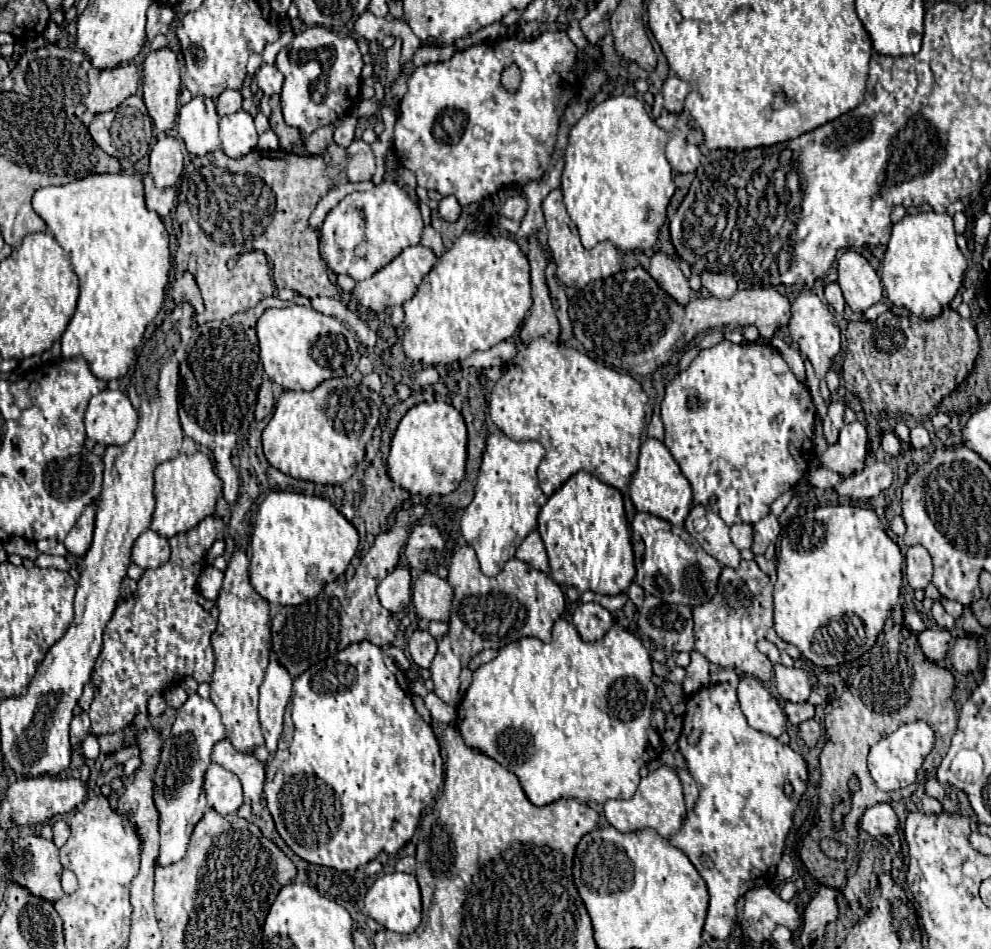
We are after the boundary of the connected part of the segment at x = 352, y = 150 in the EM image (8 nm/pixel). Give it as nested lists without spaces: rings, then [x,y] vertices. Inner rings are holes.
[[[355,139],[347,147],[347,177],[351,183],[369,181],[375,173],[375,155],[371,151],[371,145],[367,145],[361,139]]]

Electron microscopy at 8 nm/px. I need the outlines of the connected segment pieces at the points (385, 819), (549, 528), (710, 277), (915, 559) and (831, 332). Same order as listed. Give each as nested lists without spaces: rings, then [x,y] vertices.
[[[361,641],[361,643],[351,643],[347,649],[343,649],[343,651],[339,651],[335,657],[329,657],[327,661],[321,661],[321,663],[315,663],[313,667],[309,667],[309,671],[305,671],[303,675],[299,675],[295,681],[293,681],[293,689],[292,689],[292,697],[291,701],[287,707],[291,707],[291,713],[293,713],[293,720],[291,715],[291,721],[295,723],[295,735],[293,735],[293,741],[291,741],[291,747],[289,747],[289,751],[291,751],[291,755],[289,755],[289,759],[279,767],[279,771],[277,771],[277,775],[275,775],[275,779],[271,781],[271,785],[269,787],[265,787],[265,799],[267,799],[267,805],[269,805],[269,811],[271,811],[271,815],[273,815],[273,819],[275,819],[275,827],[277,827],[277,831],[279,831],[279,835],[285,839],[285,843],[301,857],[301,859],[305,859],[305,861],[309,861],[309,863],[315,863],[315,865],[323,865],[323,867],[333,867],[333,869],[337,869],[337,871],[349,871],[349,873],[353,873],[353,871],[357,871],[357,867],[361,867],[361,865],[367,865],[369,861],[373,861],[375,857],[377,857],[377,853],[379,851],[385,851],[387,855],[393,855],[393,853],[397,853],[401,847],[405,847],[405,843],[413,837],[413,833],[415,833],[415,829],[417,829],[417,823],[419,823],[419,819],[421,819],[421,813],[423,813],[423,809],[435,799],[435,795],[437,795],[437,791],[439,791],[440,785],[443,784],[443,776],[444,776],[444,762],[439,755],[439,743],[437,743],[437,739],[435,739],[435,735],[433,735],[433,731],[431,731],[431,727],[421,719],[421,715],[417,715],[417,711],[415,711],[415,707],[413,707],[413,701],[411,701],[411,693],[409,693],[409,681],[407,681],[407,677],[405,677],[405,673],[395,665],[395,661],[389,657],[389,655],[385,655],[383,653],[383,649],[381,647],[377,647],[377,645],[373,645],[373,643],[369,643],[369,641]]]
[[[579,471],[549,497],[549,501],[541,507],[539,513],[539,533],[543,537],[549,555],[551,577],[559,585],[575,587],[581,593],[591,589],[593,593],[601,593],[601,595],[619,595],[627,591],[627,587],[633,583],[635,565],[633,565],[629,523],[623,509],[623,495],[619,489],[601,483],[589,473]]]
[[[701,273],[701,283],[703,287],[709,291],[709,295],[717,297],[717,299],[731,299],[737,293],[737,283],[731,275],[723,275],[723,273]]]
[[[913,545],[905,553],[905,573],[907,581],[913,589],[925,589],[931,583],[933,577],[933,565],[931,565],[931,555],[925,547]]]
[[[801,293],[793,301],[793,317],[791,317],[787,329],[789,329],[791,339],[799,345],[801,353],[811,361],[811,365],[815,369],[815,375],[819,379],[819,391],[821,391],[823,399],[827,401],[829,391],[827,391],[827,385],[825,385],[825,375],[829,371],[831,361],[841,351],[841,331],[839,331],[839,325],[837,325],[837,319],[835,319],[833,311],[815,293]]]

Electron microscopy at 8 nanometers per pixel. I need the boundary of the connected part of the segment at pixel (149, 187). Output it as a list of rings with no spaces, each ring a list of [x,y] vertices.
[[[147,173],[143,177],[143,183],[145,183],[145,203],[151,211],[159,213],[161,217],[167,217],[169,211],[173,209],[175,201],[177,201],[177,193],[173,187],[167,187],[167,189],[157,189],[153,185],[153,177]]]

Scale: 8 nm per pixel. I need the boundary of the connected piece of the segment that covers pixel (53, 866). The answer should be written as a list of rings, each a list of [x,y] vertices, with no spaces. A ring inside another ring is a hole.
[[[27,835],[17,839],[11,851],[11,863],[13,863],[13,881],[27,887],[33,895],[49,899],[51,903],[55,903],[57,899],[61,899],[61,895],[65,895],[61,889],[63,865],[59,861],[59,847],[51,839],[43,839],[39,835]]]

